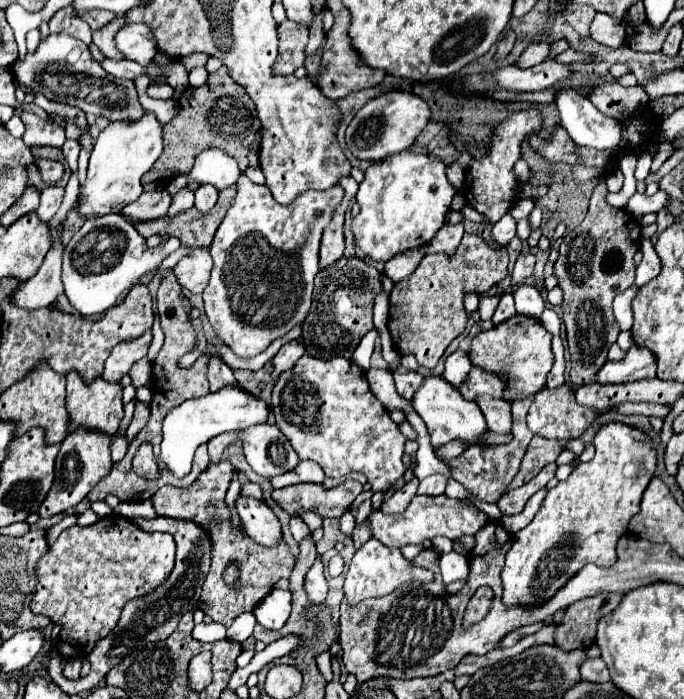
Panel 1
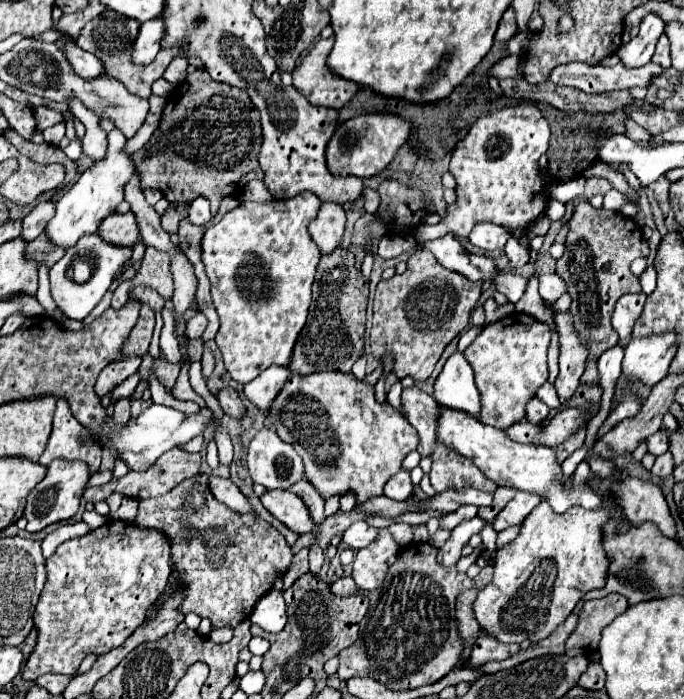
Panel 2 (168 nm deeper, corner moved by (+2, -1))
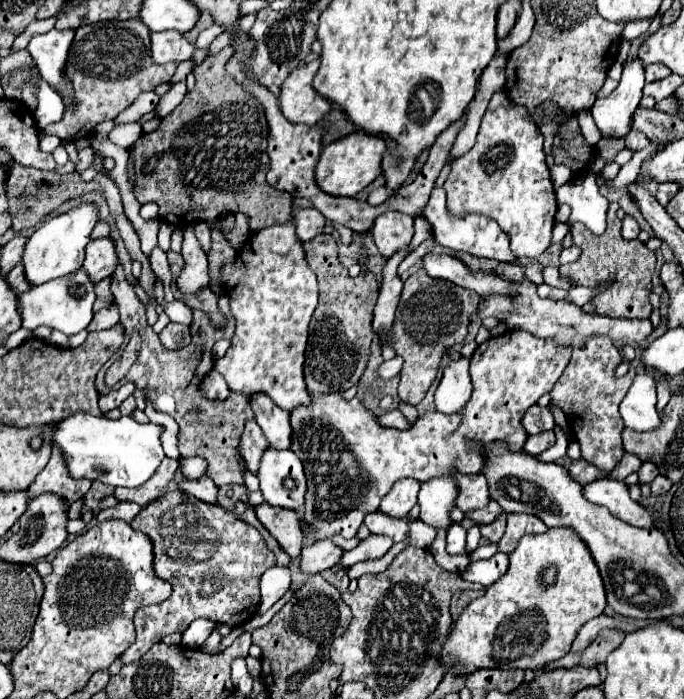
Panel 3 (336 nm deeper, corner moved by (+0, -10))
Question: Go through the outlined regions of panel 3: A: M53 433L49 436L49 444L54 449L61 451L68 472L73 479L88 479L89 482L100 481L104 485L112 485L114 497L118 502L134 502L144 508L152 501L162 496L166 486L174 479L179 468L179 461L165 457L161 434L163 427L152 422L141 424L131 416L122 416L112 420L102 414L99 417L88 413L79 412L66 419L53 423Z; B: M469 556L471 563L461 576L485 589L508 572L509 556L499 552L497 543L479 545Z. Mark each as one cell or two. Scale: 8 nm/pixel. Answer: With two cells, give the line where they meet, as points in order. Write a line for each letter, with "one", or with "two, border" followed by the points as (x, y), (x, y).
A: two, border (165, 457), (152, 474), (138, 486), (115, 487)
B: two, border (498, 552), (495, 552), (488, 558), (471, 562)

